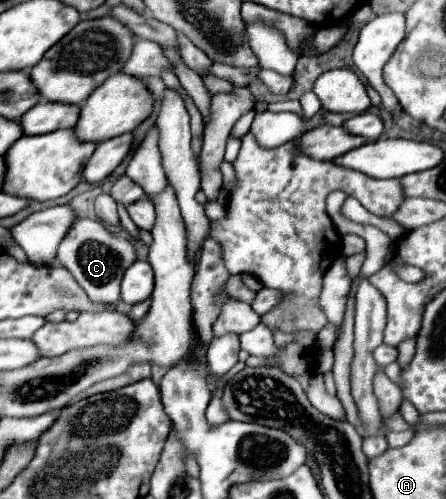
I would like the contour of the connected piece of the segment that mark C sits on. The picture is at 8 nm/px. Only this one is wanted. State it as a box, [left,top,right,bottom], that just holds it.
[58,220,136,306]

